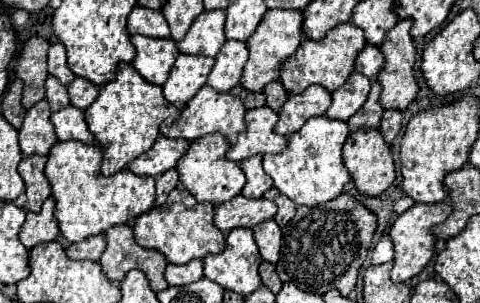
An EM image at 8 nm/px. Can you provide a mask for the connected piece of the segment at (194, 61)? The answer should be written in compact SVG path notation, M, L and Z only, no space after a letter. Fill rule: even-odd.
M180 53L168 81L162 85L164 97L174 105L184 105L206 83L206 77L214 65L212 57L184 55Z

